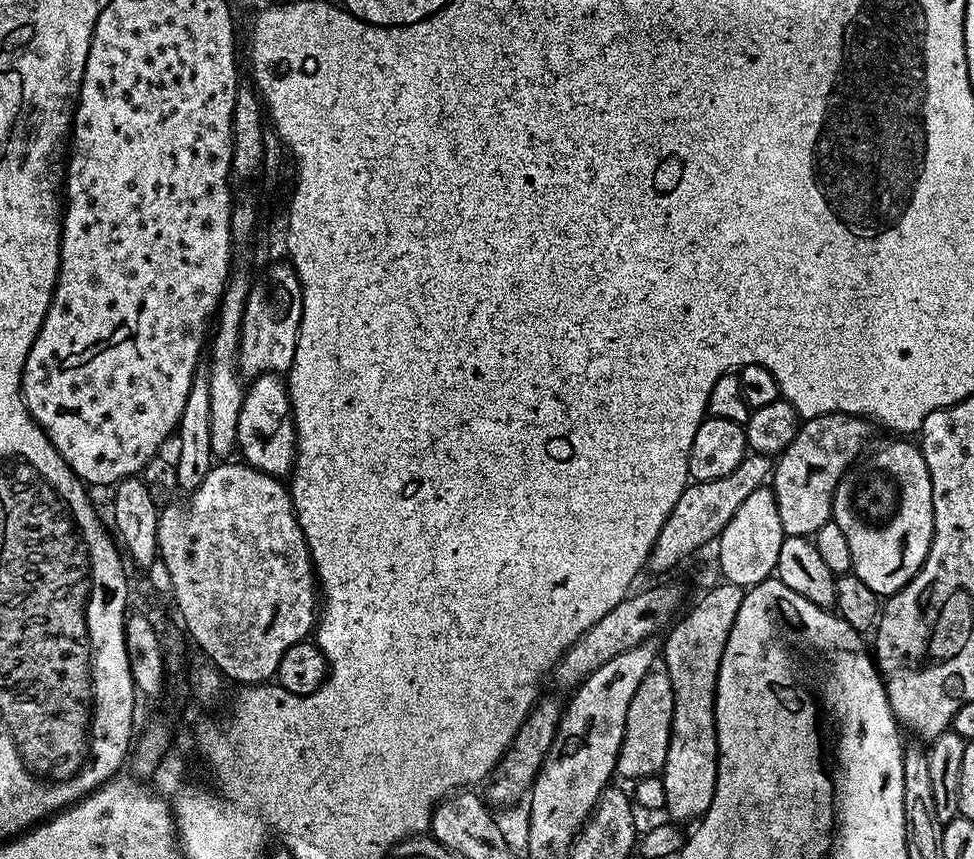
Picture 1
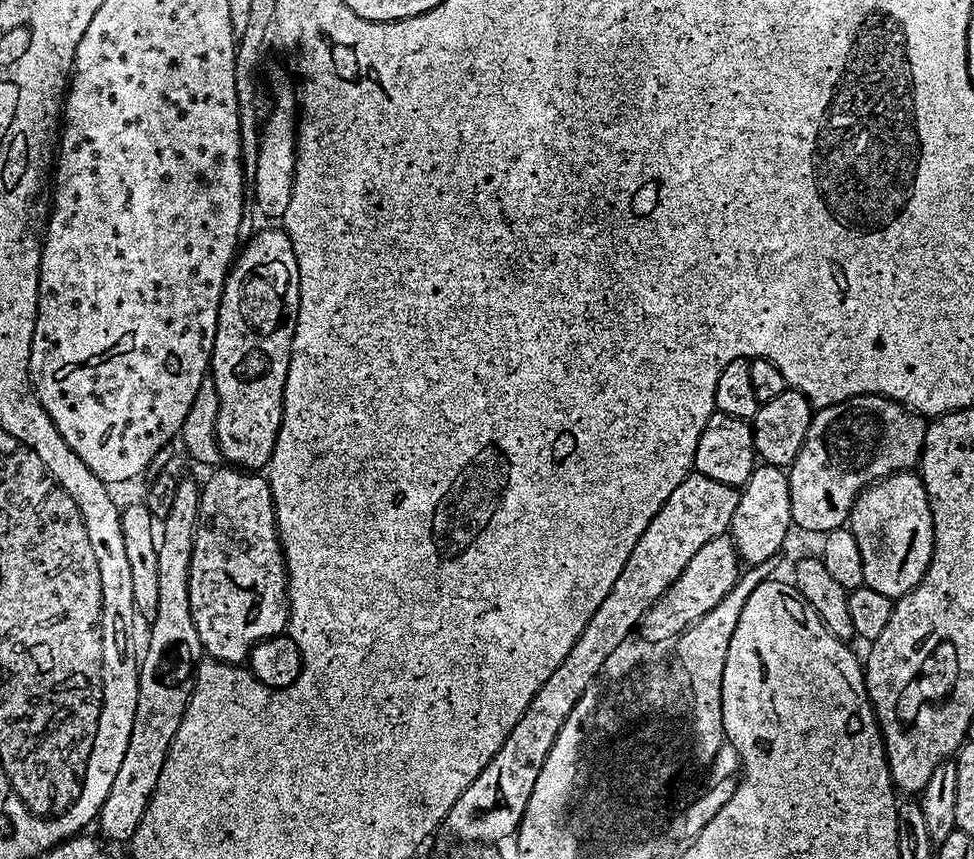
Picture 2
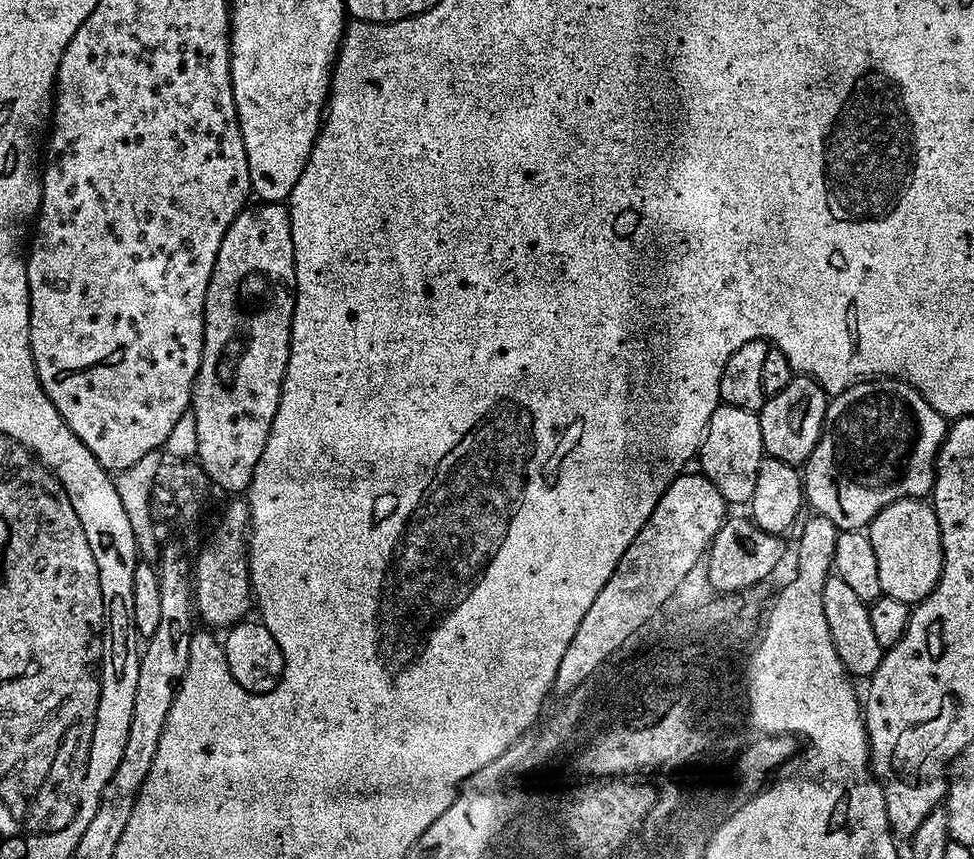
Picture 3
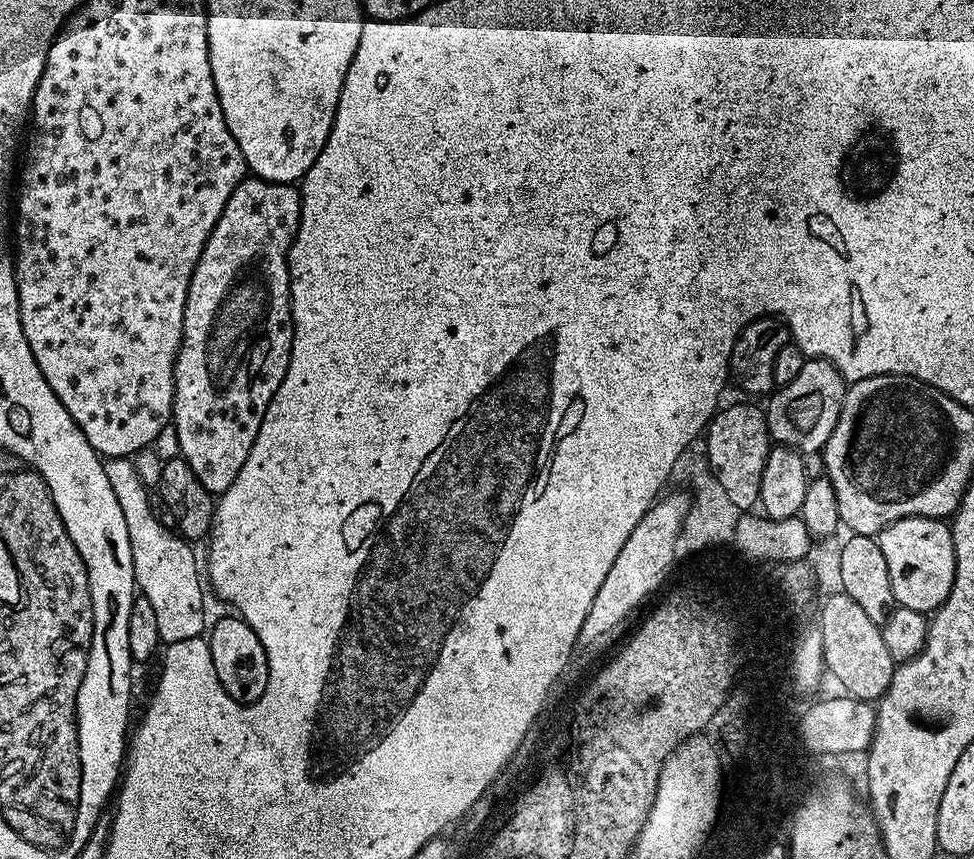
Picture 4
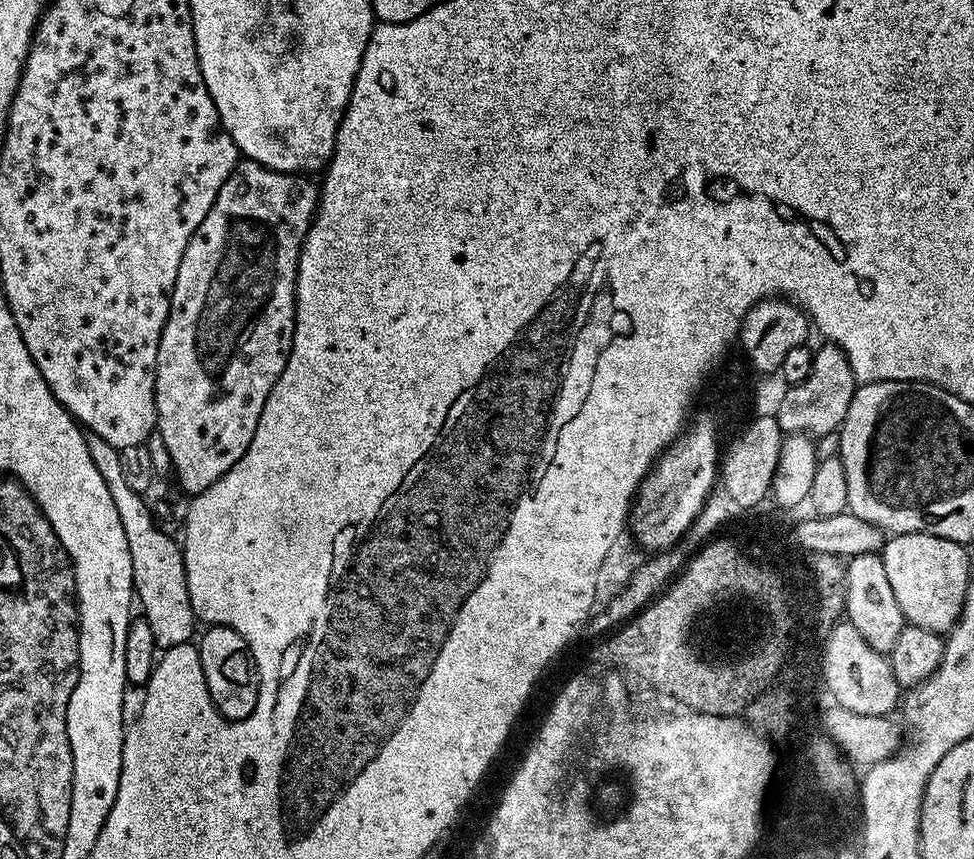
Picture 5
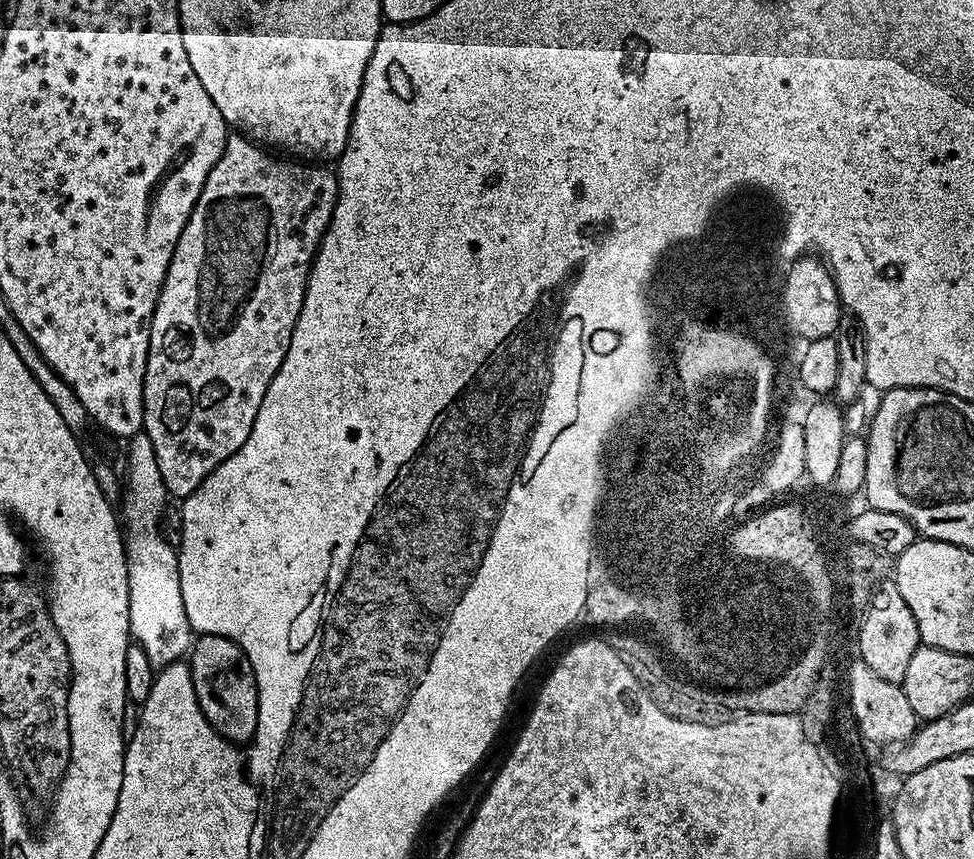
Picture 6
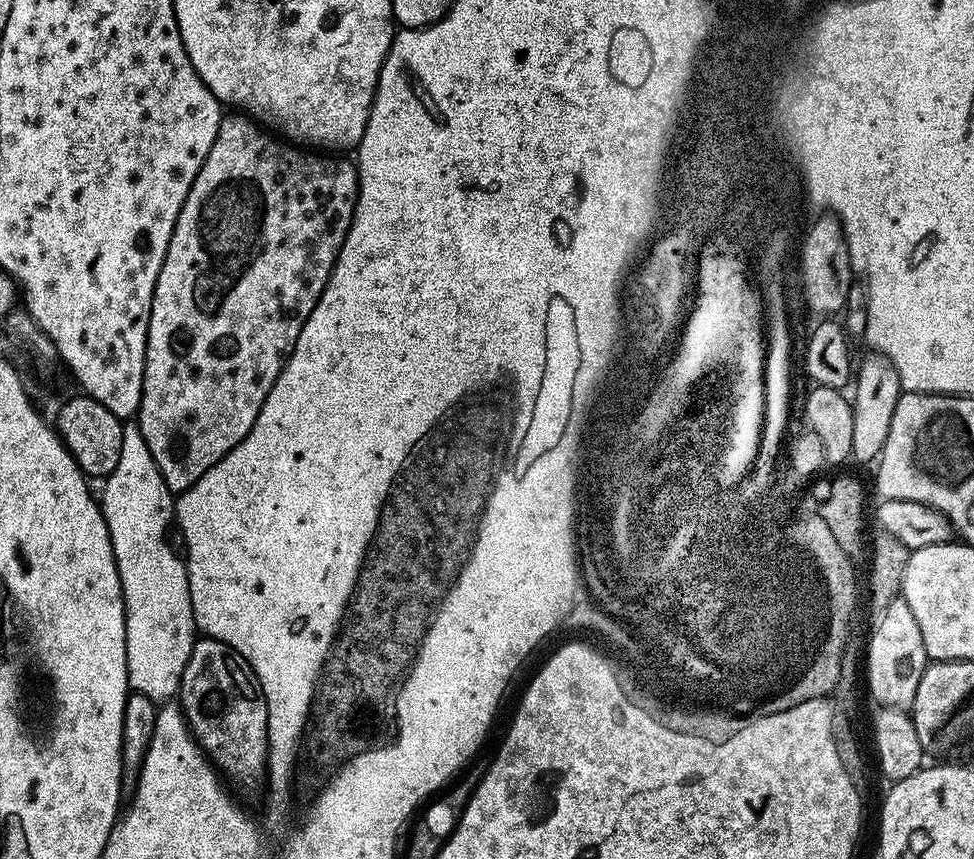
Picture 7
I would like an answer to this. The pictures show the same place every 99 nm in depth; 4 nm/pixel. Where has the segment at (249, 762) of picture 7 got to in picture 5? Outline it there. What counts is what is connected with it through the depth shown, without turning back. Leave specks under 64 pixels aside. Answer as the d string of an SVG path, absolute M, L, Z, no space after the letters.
M214 624L203 629L205 632L198 636L200 649L200 661L202 662L202 674L206 674L206 690L210 690L210 698L214 706L228 720L241 720L246 718L254 710L260 693L260 675L256 669L256 660L252 657L252 651L248 649L246 638L238 630L234 630L225 624Z

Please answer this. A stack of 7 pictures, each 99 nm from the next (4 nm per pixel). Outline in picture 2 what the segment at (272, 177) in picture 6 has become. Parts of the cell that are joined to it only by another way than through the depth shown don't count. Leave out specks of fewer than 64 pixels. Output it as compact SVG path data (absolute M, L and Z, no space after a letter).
M262 227L253 234L239 249L238 255L232 261L232 267L228 270L228 276L224 279L222 298L218 306L218 326L214 334L214 346L212 347L212 363L210 365L210 377L218 394L218 410L216 420L216 442L220 448L221 457L229 465L241 470L260 470L267 465L272 457L272 451L278 438L278 430L282 422L282 410L284 409L284 387L286 386L286 374L290 370L290 354L292 353L292 339L294 338L294 326L298 314L298 302L300 301L300 279L298 278L298 262L294 258L294 246L290 246L290 238L283 227Z

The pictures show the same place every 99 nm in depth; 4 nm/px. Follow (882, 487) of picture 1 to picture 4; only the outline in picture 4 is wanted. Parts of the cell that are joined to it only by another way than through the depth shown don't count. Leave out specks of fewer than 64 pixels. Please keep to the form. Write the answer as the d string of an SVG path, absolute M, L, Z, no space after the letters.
M911 516L885 528L878 539L882 554L886 554L886 570L890 570L890 586L897 605L925 614L941 608L954 586L956 573L951 527L944 520Z

